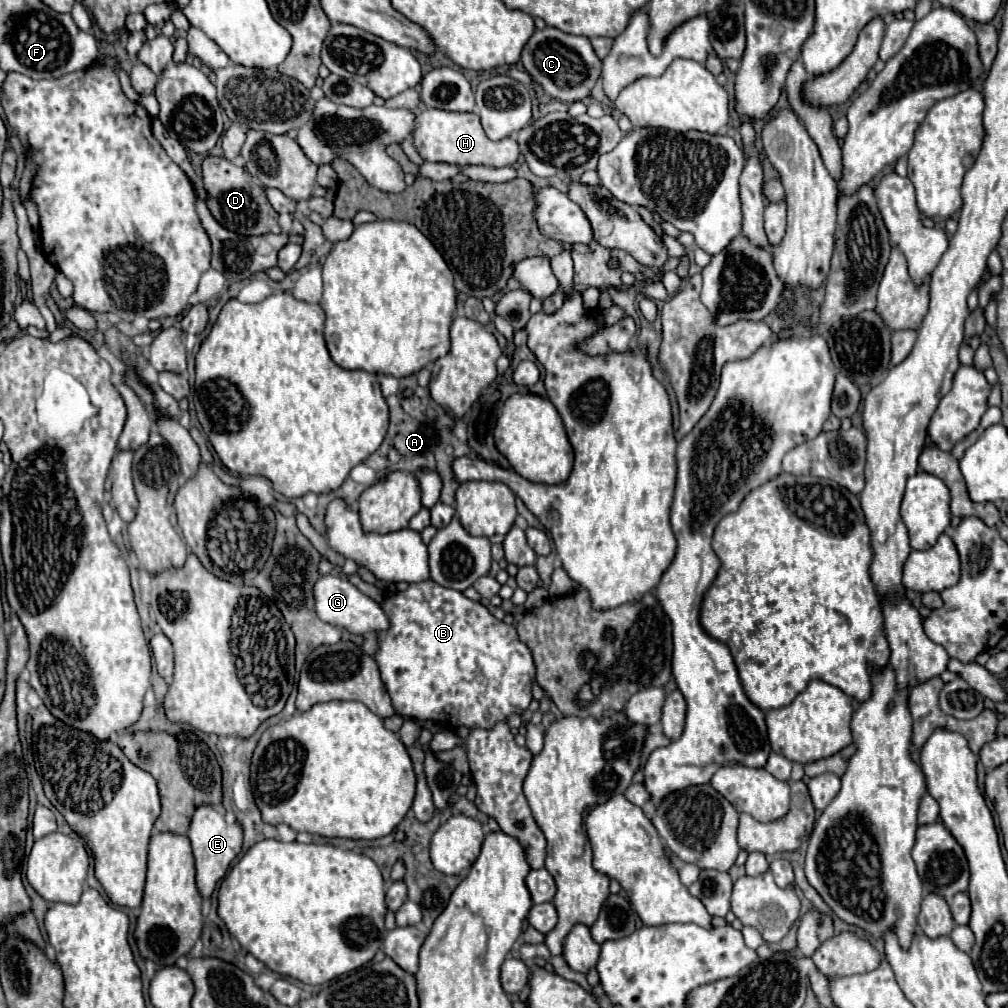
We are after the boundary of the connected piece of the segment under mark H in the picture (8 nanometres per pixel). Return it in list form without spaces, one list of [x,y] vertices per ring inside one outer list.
[[[422,109],[416,117],[414,145],[424,161],[454,163],[454,165],[484,165],[484,167],[512,167],[520,157],[520,147],[512,137],[502,141],[488,139],[480,117],[476,113],[452,113],[442,109]]]

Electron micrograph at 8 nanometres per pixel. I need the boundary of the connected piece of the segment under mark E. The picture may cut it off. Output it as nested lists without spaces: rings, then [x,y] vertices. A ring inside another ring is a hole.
[[[202,805],[196,809],[190,829],[188,829],[188,839],[192,843],[194,859],[196,859],[196,885],[204,901],[210,901],[212,891],[216,889],[216,883],[226,875],[230,863],[238,857],[242,849],[242,827],[238,823],[226,823],[224,809],[220,807],[210,807]]]

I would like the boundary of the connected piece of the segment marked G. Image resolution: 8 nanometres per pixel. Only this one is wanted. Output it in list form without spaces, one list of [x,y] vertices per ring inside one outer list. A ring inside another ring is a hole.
[[[322,575],[318,583],[314,583],[314,607],[322,621],[330,625],[344,627],[350,633],[364,635],[364,633],[378,633],[388,629],[388,619],[378,603],[374,603],[370,597],[360,593],[348,579],[338,575]]]

